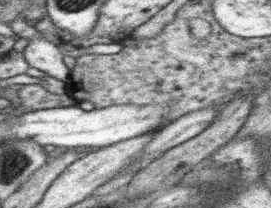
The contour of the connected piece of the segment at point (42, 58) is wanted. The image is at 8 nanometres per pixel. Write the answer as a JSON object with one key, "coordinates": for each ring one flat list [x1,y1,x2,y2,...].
{"coordinates":[[27,27,21,35,30,39,30,43,23,49,24,58,29,66,42,70,52,78,68,82,71,70,62,59,65,51,48,39,41,38,35,27]]}

